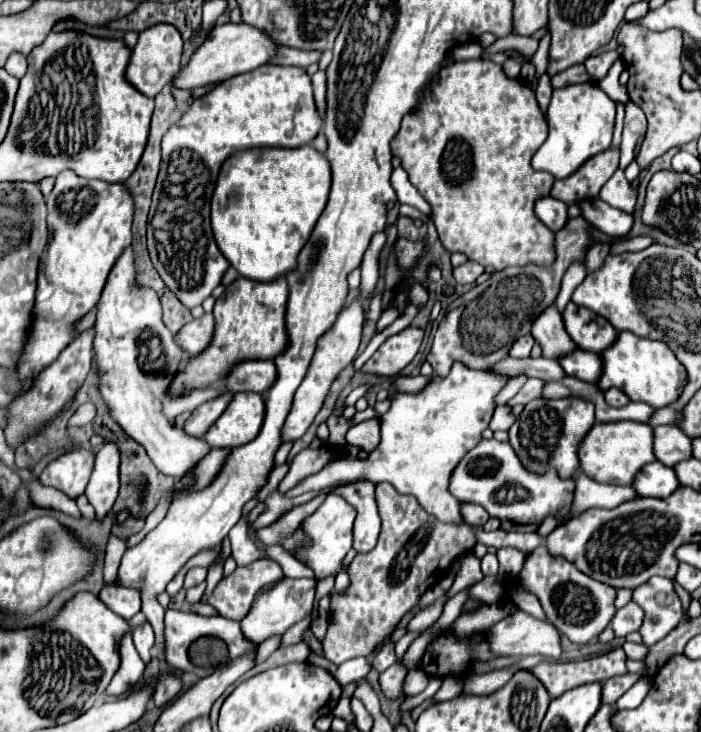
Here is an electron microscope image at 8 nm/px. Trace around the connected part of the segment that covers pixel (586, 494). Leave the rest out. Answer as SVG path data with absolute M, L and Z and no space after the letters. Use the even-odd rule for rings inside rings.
M576 473L576 491L574 491L574 501L572 501L572 515L570 519L578 517L586 509L592 507L604 507L604 509L614 509L624 501L636 499L636 489L632 487L618 487L618 485L602 485L592 481L584 473Z

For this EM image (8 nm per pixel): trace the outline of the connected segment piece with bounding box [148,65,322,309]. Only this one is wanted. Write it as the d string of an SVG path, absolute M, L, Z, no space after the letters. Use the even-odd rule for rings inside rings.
M264 65L258 67L256 71L222 81L206 95L194 99L190 109L168 129L168 133L162 139L162 165L148 217L148 251L158 275L168 285L168 289L174 291L174 295L182 301L184 307L192 309L202 305L202 301L220 285L226 269L230 267L228 259L224 259L224 255L220 253L210 229L210 199L222 163L232 153L244 149L254 147L294 149L300 145L310 145L320 133L320 129L322 129L322 117L314 103L310 75L302 67L284 67L284 65Z

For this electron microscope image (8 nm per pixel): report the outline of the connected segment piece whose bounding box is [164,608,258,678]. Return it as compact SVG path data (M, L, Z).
M166 609L166 661L170 667L182 671L182 673L194 673L199 678L206 677L211 674L211 669L204 669L204 667L194 667L188 659L188 647L194 639L198 639L200 635L216 635L220 639L224 639L228 643L230 649L230 659L238 659L246 653L256 653L258 645L252 643L246 635L242 635L240 623L232 623L232 619L224 619L224 617L202 617L198 613L192 611L176 611L176 609Z

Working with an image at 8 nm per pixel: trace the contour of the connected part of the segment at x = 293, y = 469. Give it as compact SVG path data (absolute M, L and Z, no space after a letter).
M310 447L302 449L300 453L296 453L296 455L292 457L290 469L288 469L286 477L280 481L278 491L284 491L284 493L286 493L286 491L292 489L296 483L300 483L304 477L308 477L308 475L312 475L312 473L318 473L330 459L332 459L332 453L330 453L328 449L320 449L320 451L310 449Z

